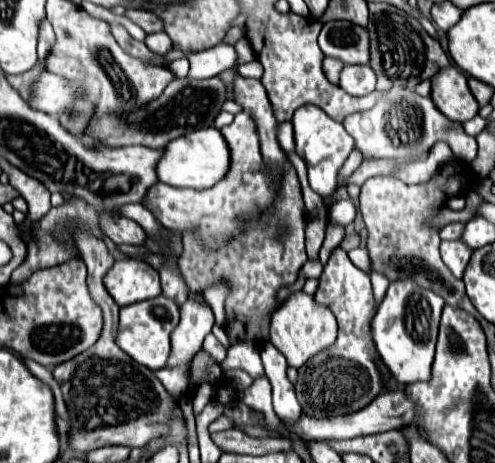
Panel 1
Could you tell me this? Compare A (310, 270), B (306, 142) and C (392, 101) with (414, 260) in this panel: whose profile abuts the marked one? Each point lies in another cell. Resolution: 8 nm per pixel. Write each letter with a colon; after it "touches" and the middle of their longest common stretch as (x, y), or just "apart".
A: apart
B: apart
C: touches (462, 160)

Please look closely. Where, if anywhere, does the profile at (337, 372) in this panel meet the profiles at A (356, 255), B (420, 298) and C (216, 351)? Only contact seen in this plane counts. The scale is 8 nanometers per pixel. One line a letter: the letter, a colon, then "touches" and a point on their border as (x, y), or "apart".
A: touches (356, 264)
B: touches (371, 333)
C: apart

